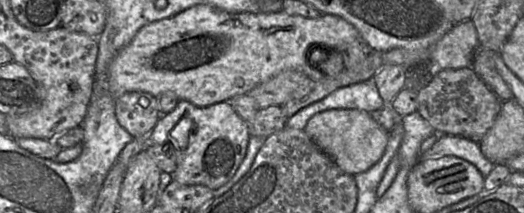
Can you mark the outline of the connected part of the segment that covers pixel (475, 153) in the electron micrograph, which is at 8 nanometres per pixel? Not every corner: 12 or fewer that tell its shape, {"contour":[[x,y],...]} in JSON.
{"contour":[[440,135],[421,160],[457,157],[473,164],[485,178],[495,166],[479,142]]}

